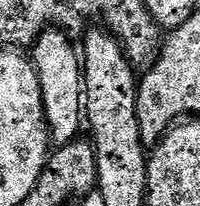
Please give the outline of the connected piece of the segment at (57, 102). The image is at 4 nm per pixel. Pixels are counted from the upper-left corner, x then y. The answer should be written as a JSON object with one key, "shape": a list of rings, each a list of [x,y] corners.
{"shape":[[[48,28],[35,41],[33,61],[39,72],[43,111],[47,117],[47,132],[50,141],[56,147],[67,142],[76,141],[80,137],[79,125],[85,122],[85,98],[83,92],[83,75],[81,73],[81,54],[64,31]]]}

